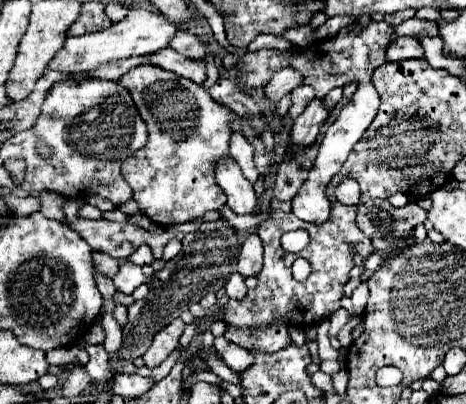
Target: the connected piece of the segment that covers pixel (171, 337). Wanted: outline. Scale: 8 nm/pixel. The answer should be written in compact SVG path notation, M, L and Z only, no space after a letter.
M176 318L174 322L170 322L168 326L164 326L164 328L154 336L150 348L148 348L146 354L142 356L148 368L154 368L154 366L162 364L162 362L168 358L168 354L178 346L178 338L180 338L182 330L184 330L184 322L182 322L180 318Z

